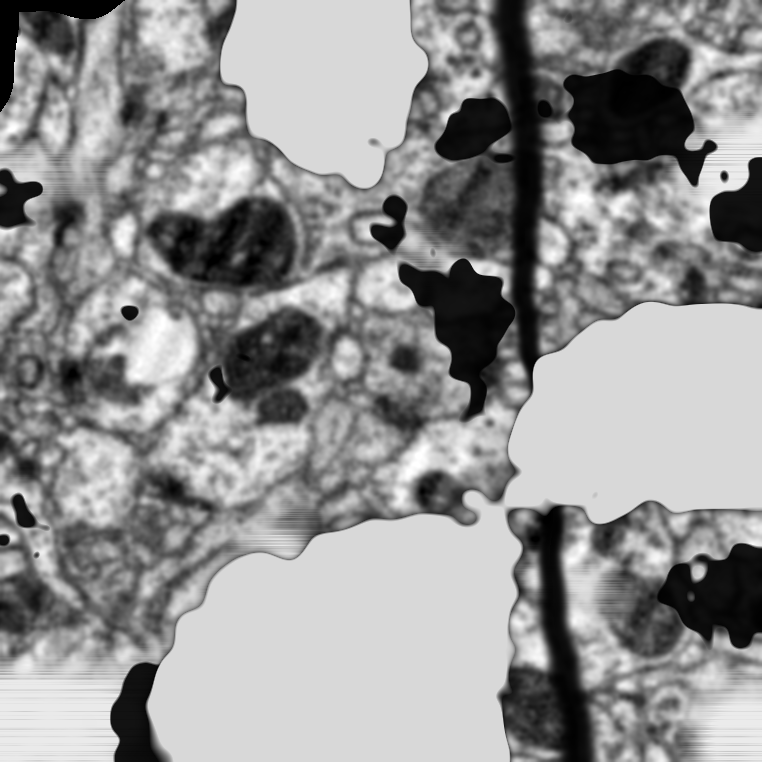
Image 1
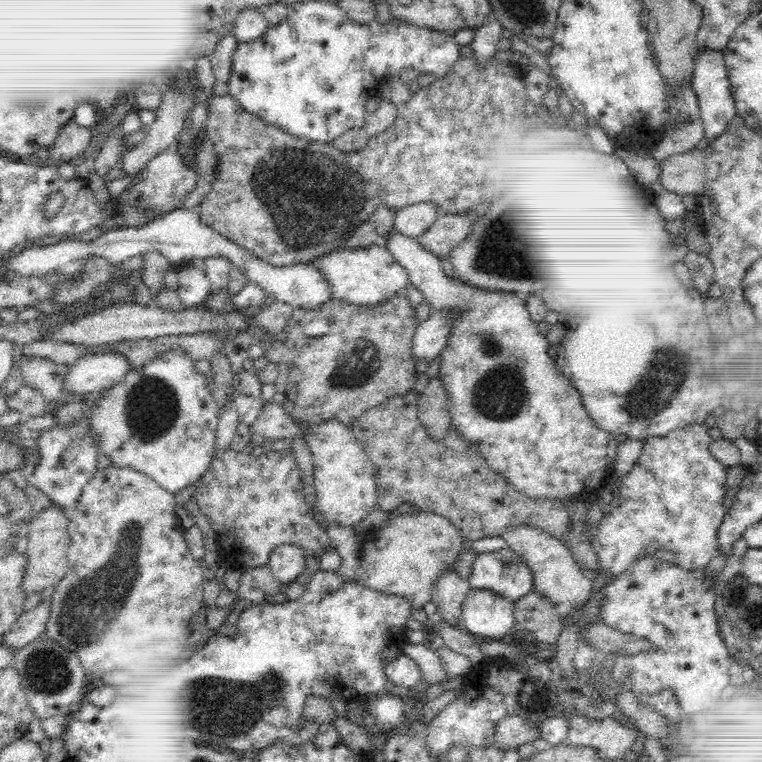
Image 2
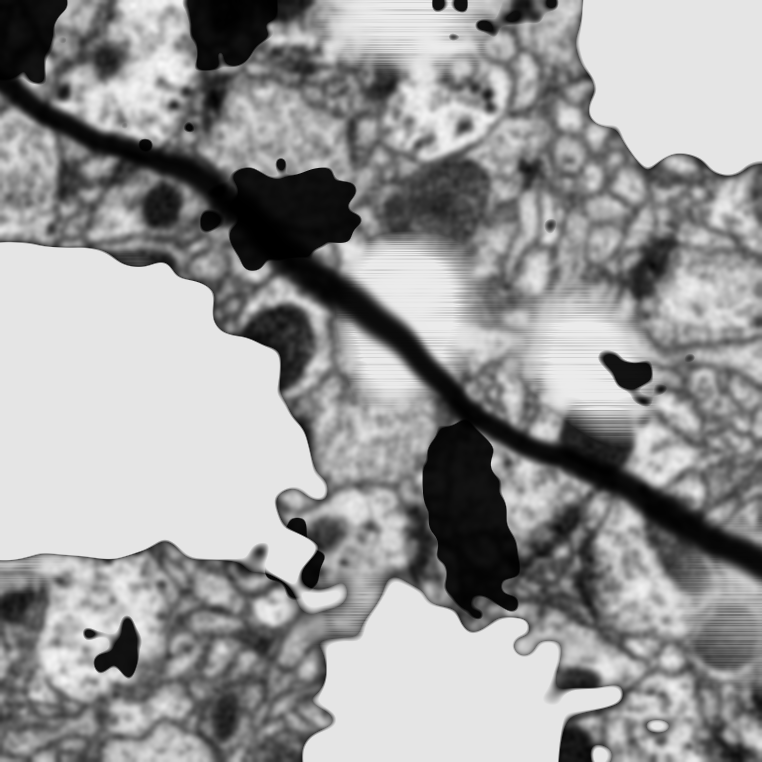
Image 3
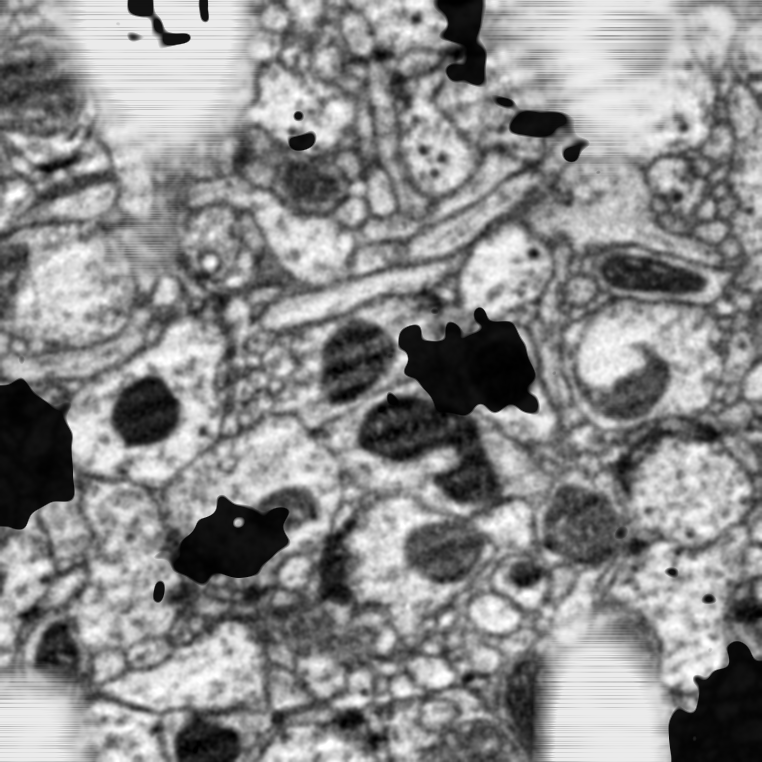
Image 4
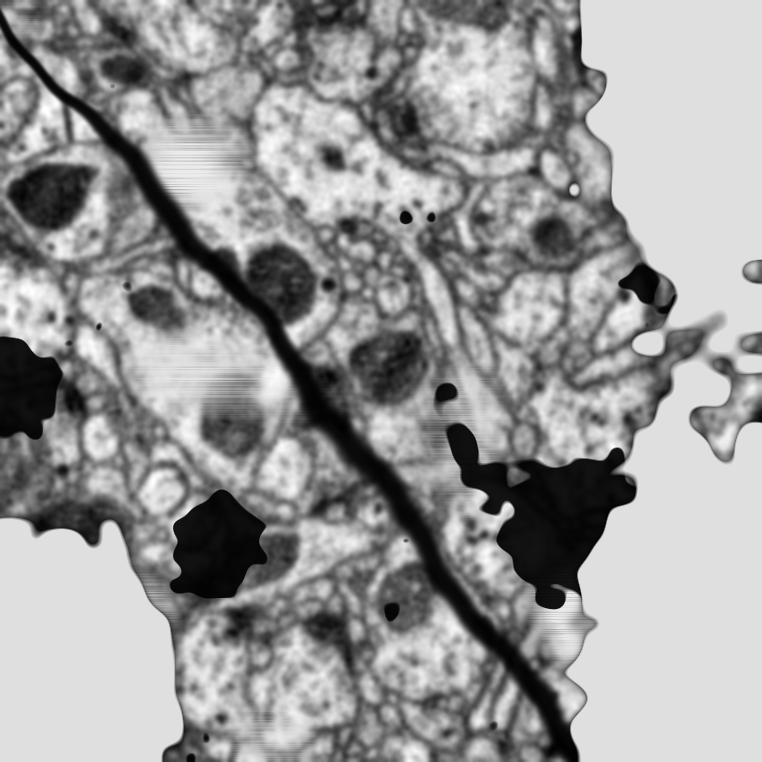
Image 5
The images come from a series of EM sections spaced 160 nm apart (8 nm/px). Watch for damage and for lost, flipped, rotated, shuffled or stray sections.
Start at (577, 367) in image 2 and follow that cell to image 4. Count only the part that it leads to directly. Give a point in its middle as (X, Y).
(633, 362)

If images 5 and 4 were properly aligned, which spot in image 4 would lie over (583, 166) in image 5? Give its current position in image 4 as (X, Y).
(162, 171)

